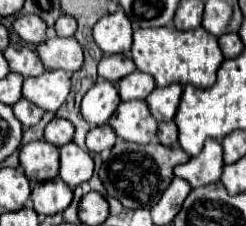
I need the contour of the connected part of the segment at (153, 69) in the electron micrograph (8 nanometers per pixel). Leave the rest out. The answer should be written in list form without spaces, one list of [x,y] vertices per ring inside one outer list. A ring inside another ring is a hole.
[[[167,25],[133,31],[133,61],[139,71],[149,73],[155,79],[157,87],[165,87],[171,83],[191,83],[205,89],[215,83],[217,69],[223,63],[223,53],[217,45],[217,37],[207,33],[203,27],[179,31],[173,25]]]

